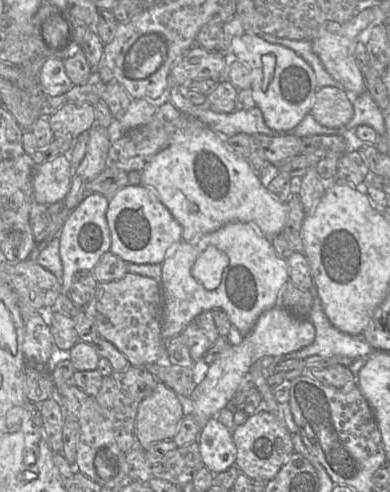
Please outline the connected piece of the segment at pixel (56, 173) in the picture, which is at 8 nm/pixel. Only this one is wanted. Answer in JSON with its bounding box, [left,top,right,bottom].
[34,154,71,204]

